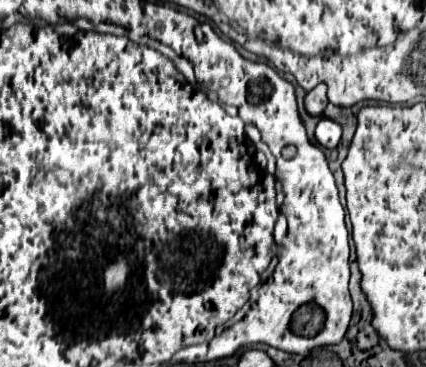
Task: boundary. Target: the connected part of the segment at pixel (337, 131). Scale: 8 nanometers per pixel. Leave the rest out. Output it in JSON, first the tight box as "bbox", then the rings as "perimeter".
{"bbox":[314,118,342,148],"perimeter":[[[320,118],[318,126],[316,126],[316,132],[314,132],[314,138],[320,146],[324,148],[336,148],[338,142],[340,142],[340,136],[342,136],[342,128],[340,124],[336,124],[334,120],[330,118]]]}

